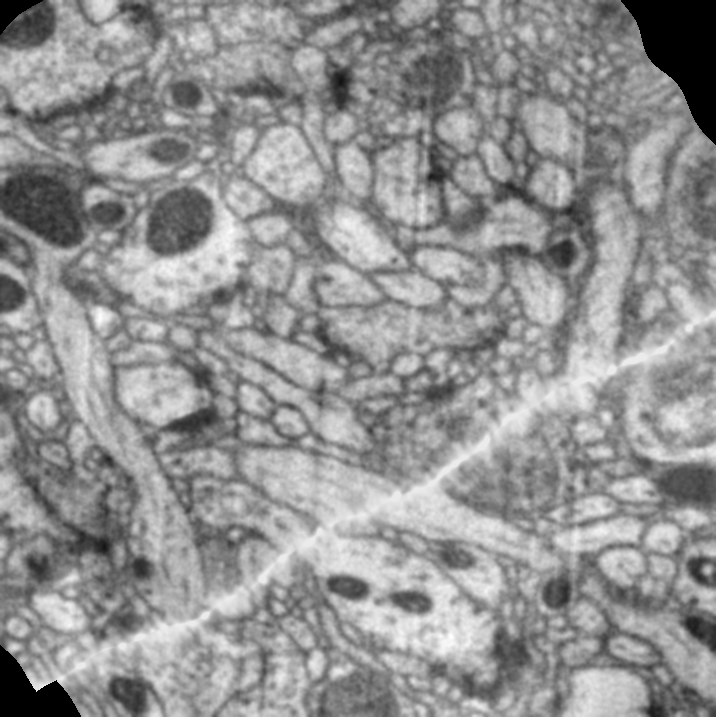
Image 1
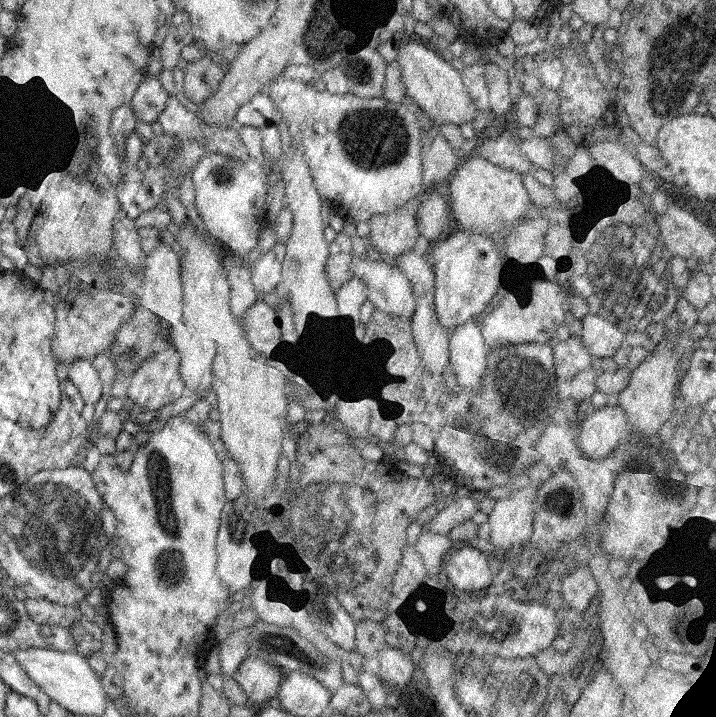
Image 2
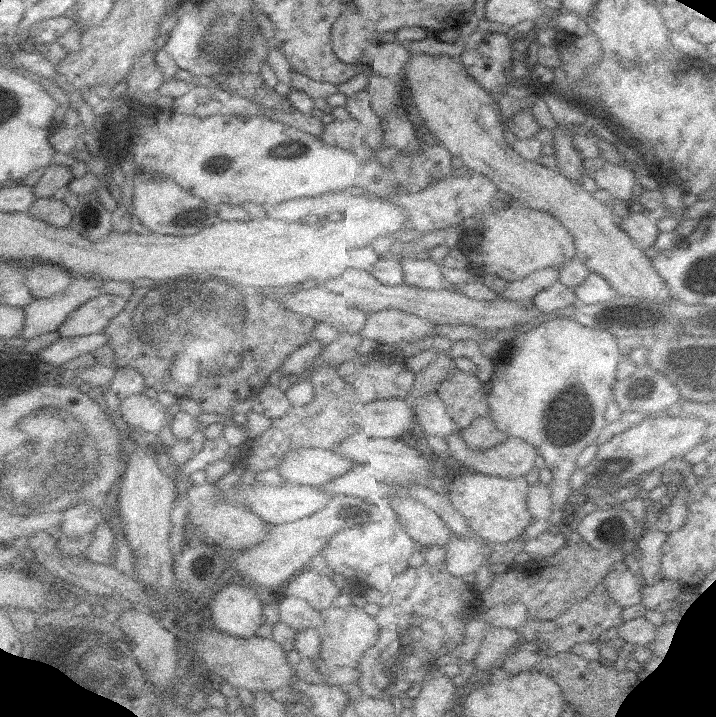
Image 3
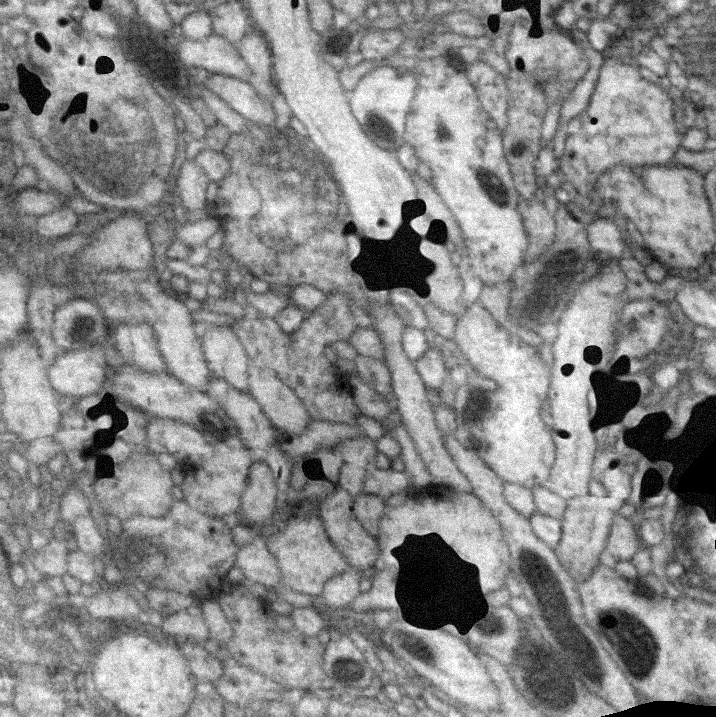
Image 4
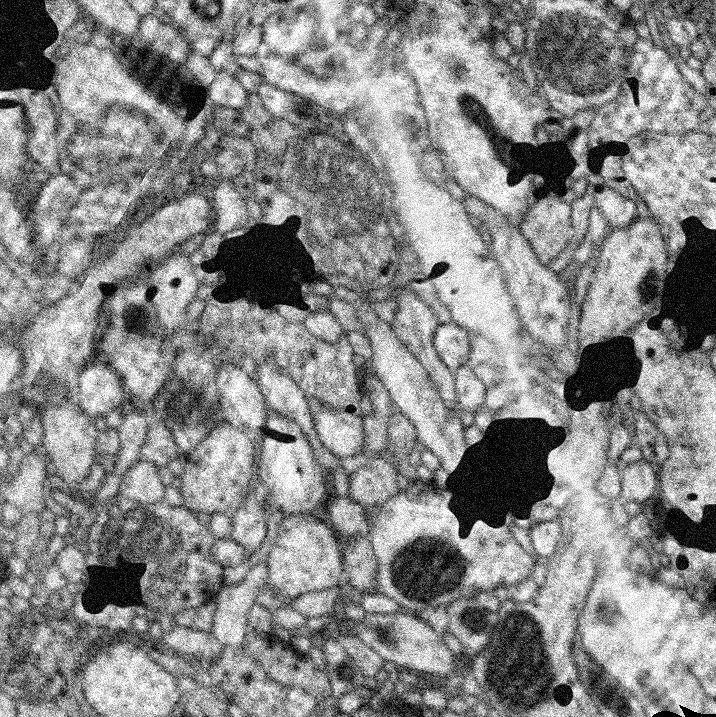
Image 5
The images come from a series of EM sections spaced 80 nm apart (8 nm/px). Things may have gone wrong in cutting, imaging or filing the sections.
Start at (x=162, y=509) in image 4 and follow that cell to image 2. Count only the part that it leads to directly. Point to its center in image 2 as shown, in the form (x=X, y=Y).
(x=601, y=337)

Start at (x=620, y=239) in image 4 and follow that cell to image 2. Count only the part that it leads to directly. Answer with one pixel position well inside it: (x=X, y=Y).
(x=81, y=371)

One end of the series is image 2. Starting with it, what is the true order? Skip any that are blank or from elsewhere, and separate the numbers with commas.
2, 5, 1, 3, 4

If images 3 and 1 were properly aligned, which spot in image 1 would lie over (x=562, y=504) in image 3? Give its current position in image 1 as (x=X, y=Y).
(x=222, y=138)

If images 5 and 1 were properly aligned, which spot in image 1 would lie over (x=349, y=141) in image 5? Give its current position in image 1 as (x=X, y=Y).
(x=509, y=518)

